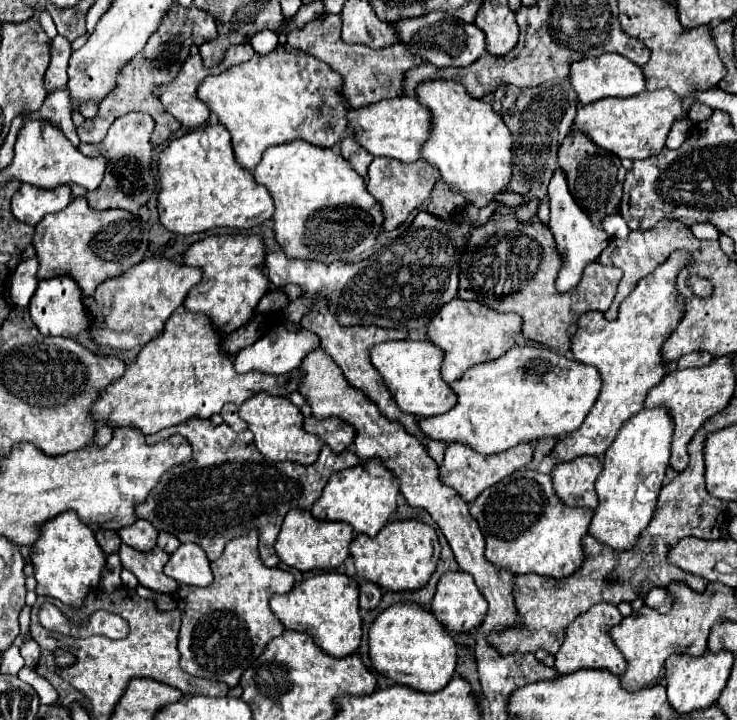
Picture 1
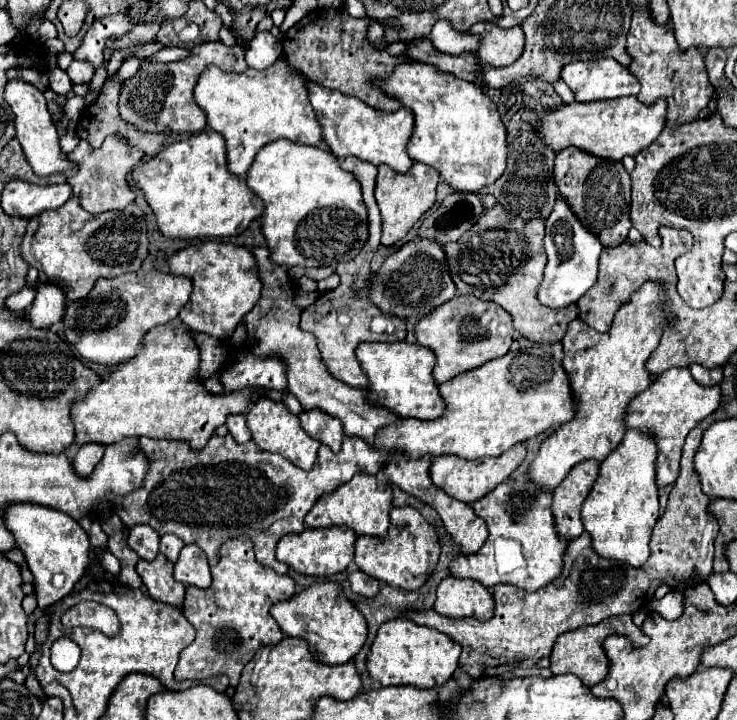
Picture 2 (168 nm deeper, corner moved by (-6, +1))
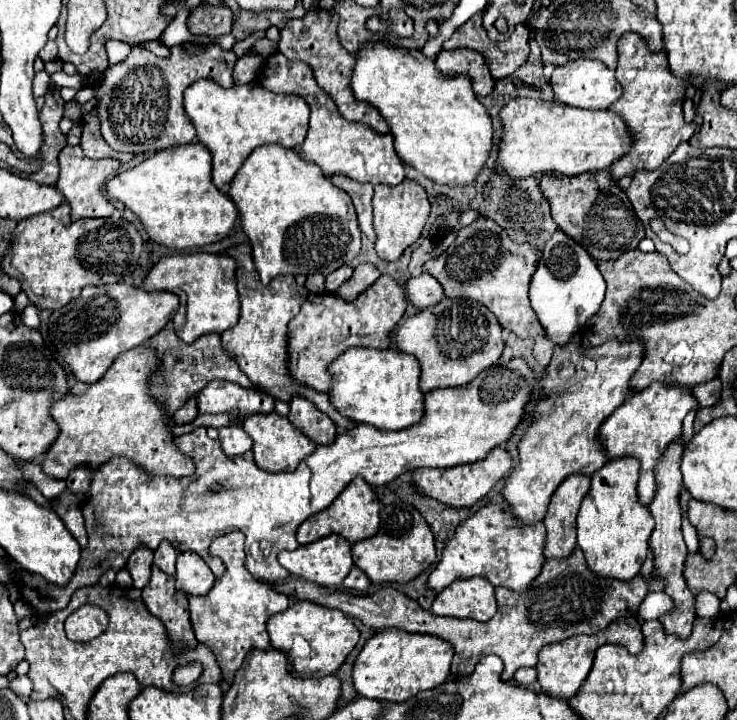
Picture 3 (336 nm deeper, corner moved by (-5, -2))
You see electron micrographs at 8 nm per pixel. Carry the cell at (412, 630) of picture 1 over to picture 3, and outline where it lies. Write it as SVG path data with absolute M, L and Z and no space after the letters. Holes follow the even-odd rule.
M382 629L368 639L358 659L354 661L352 681L354 689L376 701L406 701L420 691L438 687L450 675L450 661L454 649L444 639L434 635L414 635L398 629Z

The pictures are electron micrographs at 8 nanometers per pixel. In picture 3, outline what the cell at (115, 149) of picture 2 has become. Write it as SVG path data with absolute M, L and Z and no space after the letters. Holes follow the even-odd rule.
M66 145L60 151L58 161L60 161L60 177L56 181L56 189L70 203L70 209L72 209L70 217L72 217L72 221L88 219L88 217L110 217L114 213L114 207L104 197L102 185L116 173L116 169L120 167L120 161L116 161L116 159L98 159L98 161L92 161L92 159L88 159L82 153L80 147L72 147L72 145Z

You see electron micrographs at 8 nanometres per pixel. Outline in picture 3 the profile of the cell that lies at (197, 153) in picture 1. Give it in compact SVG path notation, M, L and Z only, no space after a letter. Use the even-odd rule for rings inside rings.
M200 143L168 147L148 155L136 167L118 173L106 183L106 195L124 203L140 221L152 241L168 249L192 249L214 243L230 233L238 209L226 193L212 183L212 159Z

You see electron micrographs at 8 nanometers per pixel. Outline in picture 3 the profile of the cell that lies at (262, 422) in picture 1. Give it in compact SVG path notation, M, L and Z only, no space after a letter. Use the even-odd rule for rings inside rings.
M262 413L262 415L252 415L250 419L244 419L242 429L252 437L252 453L254 453L254 463L270 473L280 473L280 471L294 471L298 463L314 451L316 443L310 441L298 427L294 427L288 417L282 417L278 413Z

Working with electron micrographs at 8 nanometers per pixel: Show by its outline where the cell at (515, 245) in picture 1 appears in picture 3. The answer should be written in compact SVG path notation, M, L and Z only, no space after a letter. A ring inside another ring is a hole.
M478 217L472 225L458 231L454 243L440 257L426 261L424 269L442 285L446 297L476 299L496 315L504 329L516 333L522 339L536 339L542 337L542 325L530 307L528 287L538 259L538 249L530 247L528 243L516 245L496 223Z

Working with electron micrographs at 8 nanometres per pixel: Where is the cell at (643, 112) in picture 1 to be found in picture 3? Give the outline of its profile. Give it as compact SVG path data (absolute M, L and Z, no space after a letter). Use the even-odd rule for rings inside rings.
M516 97L500 109L502 137L498 157L494 163L496 173L512 179L538 177L544 173L580 175L604 171L614 159L620 159L630 149L630 133L626 125L612 111L586 111L558 101L546 103L536 99Z

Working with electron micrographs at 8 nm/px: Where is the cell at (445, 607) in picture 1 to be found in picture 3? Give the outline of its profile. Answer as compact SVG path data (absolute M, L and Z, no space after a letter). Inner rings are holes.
M478 577L454 581L450 587L436 595L432 613L456 619L488 621L496 613L494 585Z

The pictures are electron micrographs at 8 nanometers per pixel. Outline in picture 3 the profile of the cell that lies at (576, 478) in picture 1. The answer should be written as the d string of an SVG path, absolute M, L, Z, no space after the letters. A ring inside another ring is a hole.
M572 475L566 477L556 495L548 505L548 513L544 517L546 527L546 545L544 557L546 559L564 559L570 557L576 547L576 513L584 495L590 489L590 477Z

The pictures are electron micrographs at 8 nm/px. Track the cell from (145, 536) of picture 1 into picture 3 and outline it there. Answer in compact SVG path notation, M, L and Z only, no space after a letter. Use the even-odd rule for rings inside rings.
M138 547L138 551L130 555L126 565L126 569L134 579L136 589L146 587L146 581L150 581L150 567L152 567L152 551L146 551L146 547Z

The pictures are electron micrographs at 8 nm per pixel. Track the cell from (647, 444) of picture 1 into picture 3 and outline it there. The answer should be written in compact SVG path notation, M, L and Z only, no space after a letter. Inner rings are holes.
M632 457L608 461L592 475L592 487L582 501L578 513L578 547L584 553L586 565L598 577L630 581L638 575L648 557L648 539L654 529L650 511L636 499L640 463Z

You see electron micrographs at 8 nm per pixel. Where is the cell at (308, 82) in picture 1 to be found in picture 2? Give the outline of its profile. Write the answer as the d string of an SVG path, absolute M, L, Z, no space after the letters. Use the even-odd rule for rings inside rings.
M279 58L265 70L229 74L217 66L207 66L195 86L195 102L205 110L211 130L223 134L227 144L229 170L243 178L251 168L257 152L279 138L315 146L323 140L323 128L315 118L309 102L307 76L289 66L287 58Z

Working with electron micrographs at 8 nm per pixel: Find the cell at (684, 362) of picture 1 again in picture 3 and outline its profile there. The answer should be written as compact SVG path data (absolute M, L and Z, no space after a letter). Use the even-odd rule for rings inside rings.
M714 377L712 381L694 387L692 393L698 399L700 407L712 407L712 405L716 405L720 401L720 379Z

